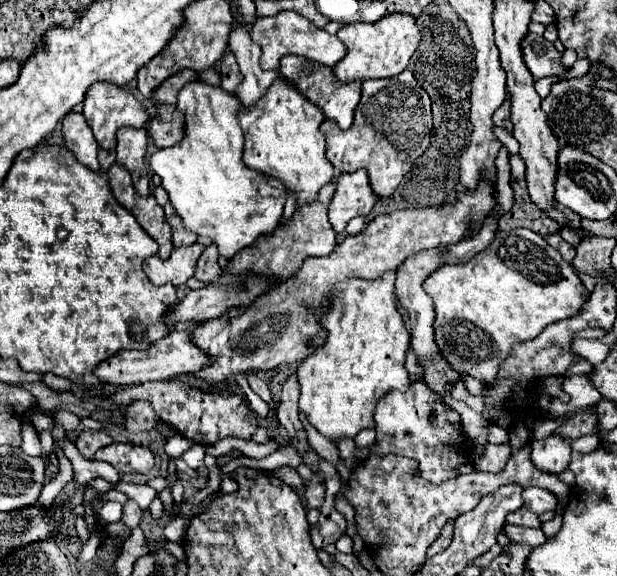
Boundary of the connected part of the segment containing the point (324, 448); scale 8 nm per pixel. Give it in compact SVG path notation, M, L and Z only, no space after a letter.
M299 416L301 418L301 422L303 422L303 428L305 428L305 432L307 432L307 440L309 440L309 444L311 444L311 448L321 456L321 458L325 458L325 460L329 460L333 466L337 464L337 460L339 460L339 450L337 450L337 444L333 442L331 444L331 440L329 438L325 438L323 434L319 434L319 430L317 428L313 428L309 422L307 422L307 416Z

